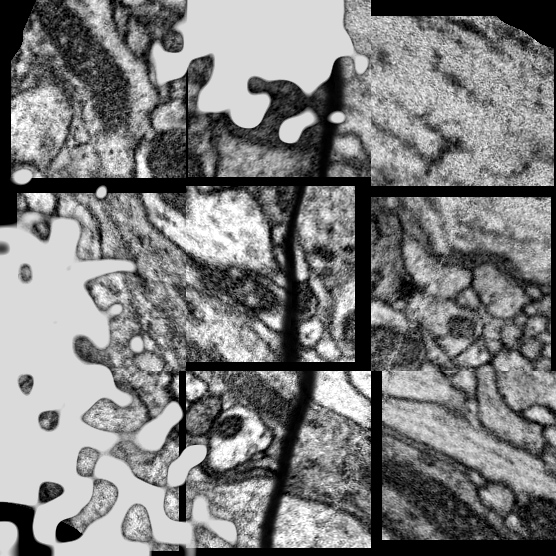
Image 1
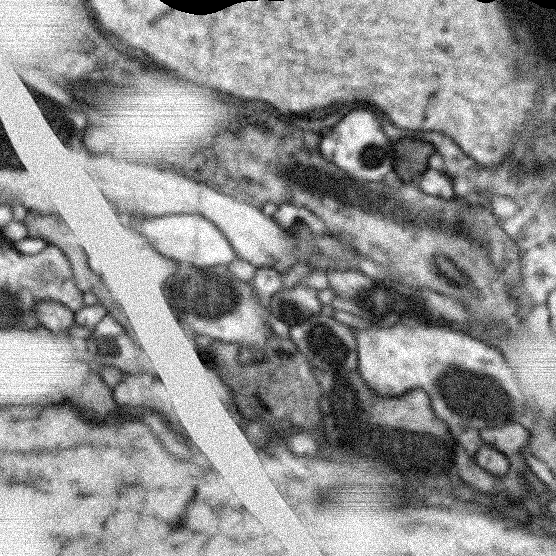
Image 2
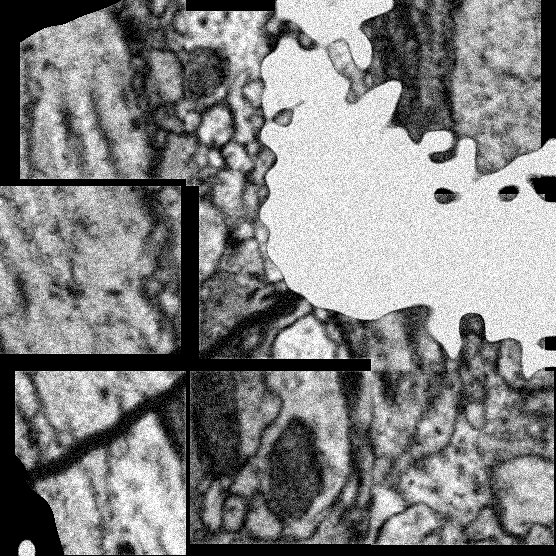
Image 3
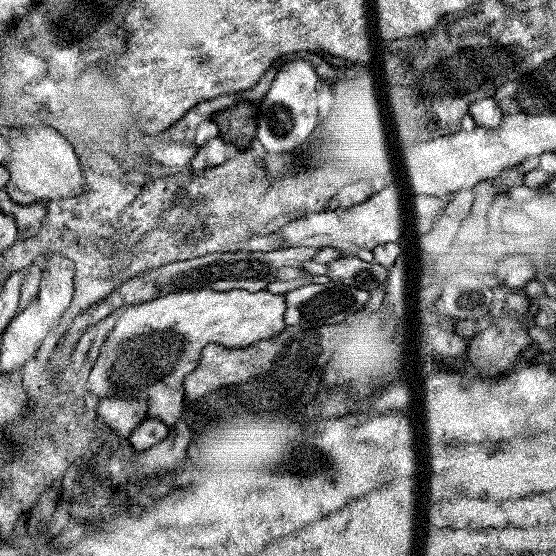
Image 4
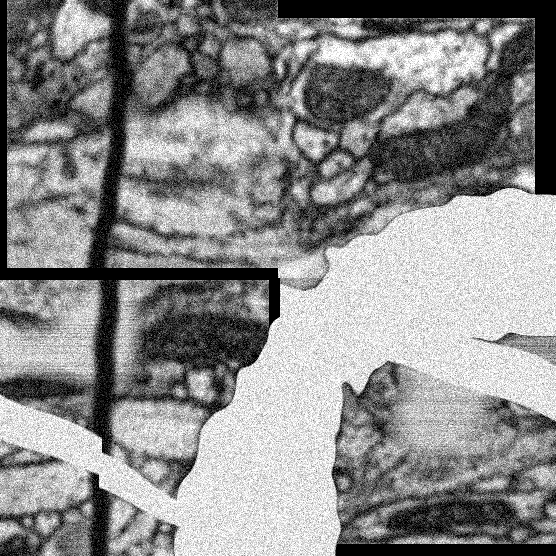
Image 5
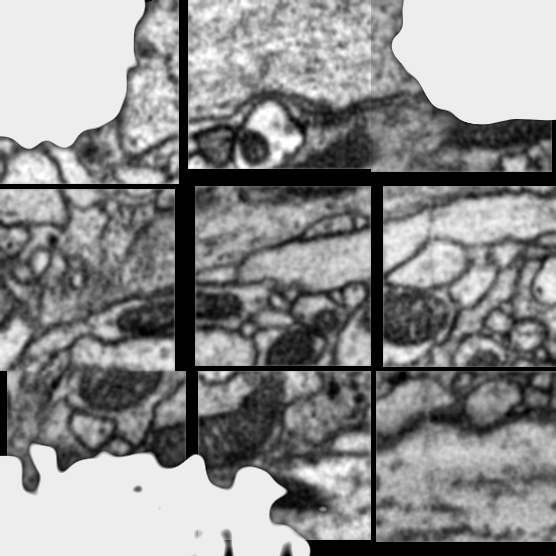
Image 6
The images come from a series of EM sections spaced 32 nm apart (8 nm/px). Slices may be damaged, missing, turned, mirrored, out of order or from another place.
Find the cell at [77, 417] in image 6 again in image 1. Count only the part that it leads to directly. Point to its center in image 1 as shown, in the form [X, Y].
[173, 115]

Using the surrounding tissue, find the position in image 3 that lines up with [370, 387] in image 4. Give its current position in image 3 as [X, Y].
[207, 325]

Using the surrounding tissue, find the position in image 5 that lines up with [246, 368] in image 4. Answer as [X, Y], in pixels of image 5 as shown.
[443, 115]

